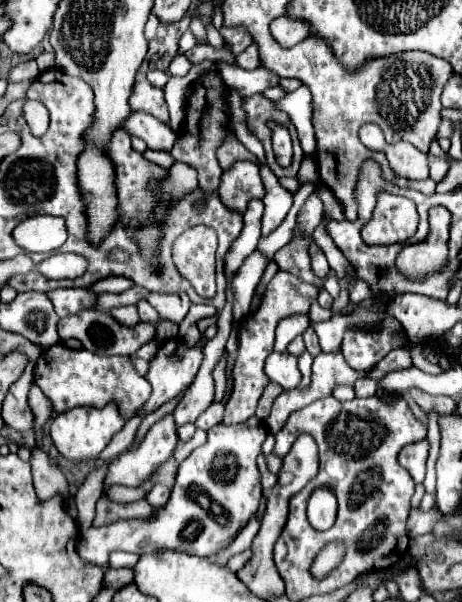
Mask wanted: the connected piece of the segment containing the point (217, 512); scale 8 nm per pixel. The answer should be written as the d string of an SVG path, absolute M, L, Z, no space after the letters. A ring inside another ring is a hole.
M257 416L241 424L217 424L207 430L207 442L181 462L165 508L159 510L155 518L117 520L107 526L79 530L77 552L81 560L107 570L107 558L115 550L135 554L147 554L147 550L175 550L209 558L227 548L259 508L261 484L255 458L261 452L265 436L265 424L259 422Z

